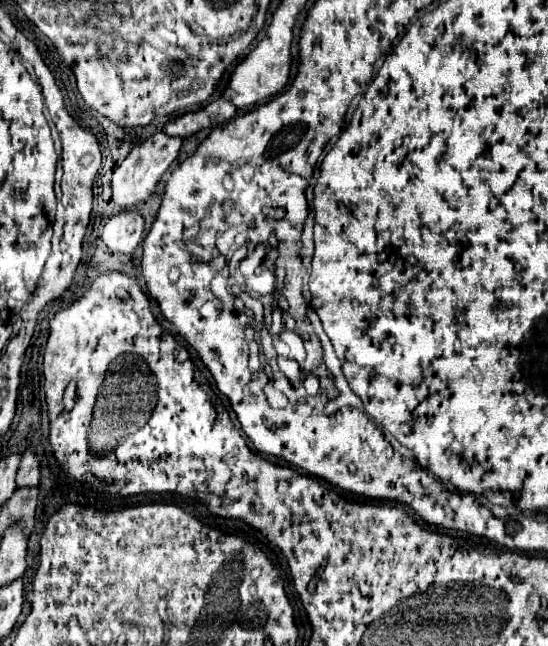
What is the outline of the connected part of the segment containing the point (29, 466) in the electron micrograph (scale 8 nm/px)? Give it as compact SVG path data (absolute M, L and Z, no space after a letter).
M28 445L28 449L22 453L22 461L16 473L16 485L18 487L32 487L40 481L40 463L36 455L36 445Z

